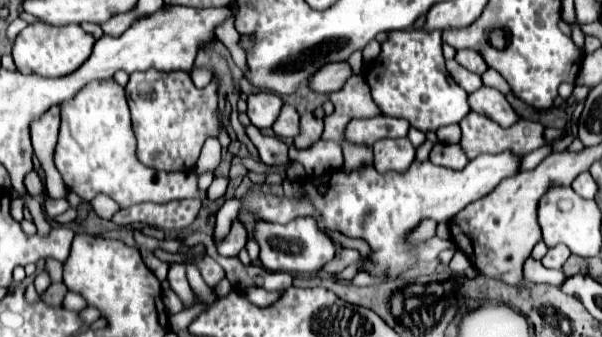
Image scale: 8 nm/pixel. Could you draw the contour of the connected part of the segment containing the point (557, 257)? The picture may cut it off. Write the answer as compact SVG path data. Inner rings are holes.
M559 245L559 247L551 247L547 251L547 255L541 259L541 263L549 269L561 269L561 265L567 261L567 257L571 255L571 251L567 251L567 247Z

